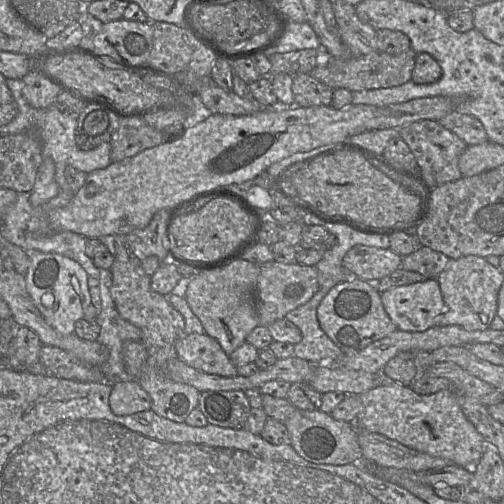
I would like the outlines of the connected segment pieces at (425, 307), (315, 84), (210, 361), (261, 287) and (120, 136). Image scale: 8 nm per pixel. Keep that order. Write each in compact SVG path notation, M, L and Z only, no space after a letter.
M436 278L388 289L381 293L383 307L397 330L422 332L434 326L434 319L444 310L444 300Z
M309 74L294 75L292 92L296 106L330 106L333 89Z
M206 333L182 335L176 341L174 350L177 358L194 369L223 377L238 376L236 366L229 356L220 344Z
M276 261L260 264L255 293L259 325L267 327L276 320L283 319L288 312L310 300L318 289L319 274L315 266L299 263L284 264Z
M144 116L120 119L119 127L111 141L111 161L130 158L141 151L163 143L161 130L149 126Z

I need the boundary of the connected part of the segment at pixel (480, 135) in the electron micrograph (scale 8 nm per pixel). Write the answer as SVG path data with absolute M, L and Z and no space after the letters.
M454 111L438 121L443 127L456 134L468 146L488 141L483 125L473 116Z

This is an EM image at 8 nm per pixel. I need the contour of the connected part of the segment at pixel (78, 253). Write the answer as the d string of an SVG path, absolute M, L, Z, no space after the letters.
M70 231L56 232L37 239L35 250L45 253L58 253L79 263L88 275L88 286L91 304L95 308L96 317L101 311L99 290L100 269L93 264L93 259L85 254L86 238Z

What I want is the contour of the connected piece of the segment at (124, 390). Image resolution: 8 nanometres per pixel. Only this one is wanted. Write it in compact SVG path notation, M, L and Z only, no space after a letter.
M137 380L113 383L109 396L109 406L113 414L126 416L151 409L150 395Z

